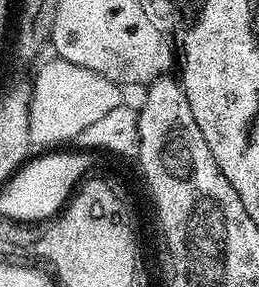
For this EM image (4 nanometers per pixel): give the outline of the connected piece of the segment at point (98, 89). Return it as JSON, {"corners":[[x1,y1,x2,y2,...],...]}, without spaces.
{"corners":[[51,60,37,71,32,81,30,145,36,151,52,151,67,146,67,141,75,140,82,131,86,131,86,127,91,127,97,119,105,117,106,111,120,103,114,83,98,75,98,71,90,71,70,61]]}

